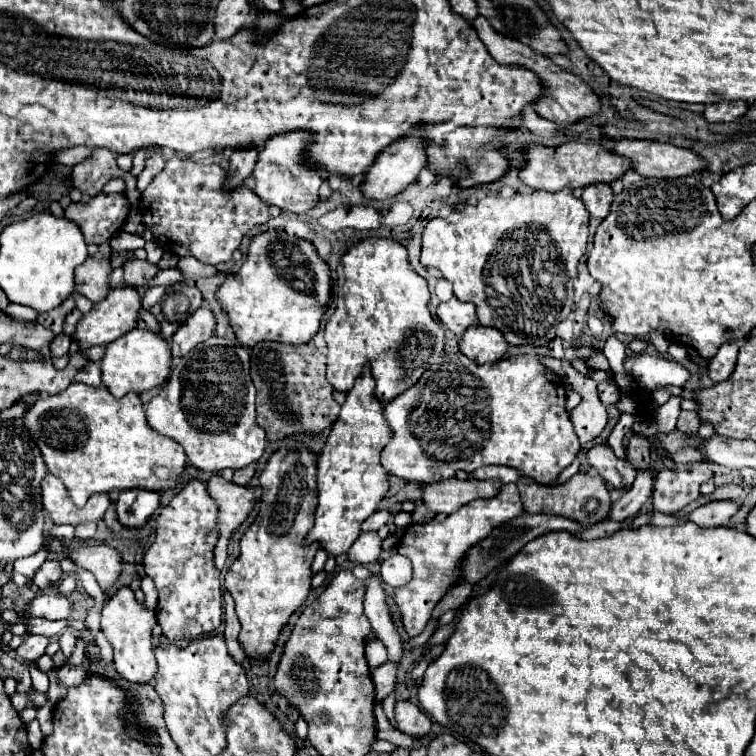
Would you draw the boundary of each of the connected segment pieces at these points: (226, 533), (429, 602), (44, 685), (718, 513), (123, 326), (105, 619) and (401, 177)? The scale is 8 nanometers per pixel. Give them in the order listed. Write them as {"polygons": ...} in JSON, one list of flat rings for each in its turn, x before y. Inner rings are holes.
{"polygons":[[[215,475,209,479,207,491,219,505,217,527,219,527,221,537,217,541,217,547,215,547,215,563,219,569,223,569,225,559,227,559,229,537,233,531,237,531,237,527,251,513,251,509,255,505,255,495,251,489,235,485,233,481,225,481,221,475]],[[509,483,503,485,497,497,471,501,469,505,449,515,445,521,433,519,427,523,411,523,403,531,397,543,397,553,411,559,413,579,403,587,393,589,393,599,399,609,403,629,409,637,417,637,425,629,435,605,453,587,453,581,457,581,457,565,461,563,461,557,465,557,465,549,477,545,477,541,483,541,497,525,503,525,505,521,511,521,521,513,523,505,519,501,517,485]],[[29,665,29,673,31,673,33,689,35,689,37,693,47,693,47,689,49,689,49,677,47,677,47,673,39,671,39,669,33,667,33,665]],[[711,501,703,507,697,507,689,521,701,525,701,527,721,527,731,515,735,515,739,505,735,501]],[[129,287,111,289,107,299,95,303,91,307,91,311,81,317,81,321,77,323,77,331,71,335,71,339,79,345,81,351,95,347,95,345,107,345,107,343,119,339,121,335,125,335,127,331,131,331,137,325,139,309,141,309,141,293,139,291,129,289]],[[129,587,117,589,117,593,113,593,103,605,101,631,105,633,105,637,111,641,115,649,115,659,113,659,115,671,119,673,119,677,123,677,129,683,135,683,135,685,153,683,157,675,157,661,153,655,153,643,151,643,151,631,155,625,157,625,155,611,149,611,141,603,137,603]],[[415,131,413,135,403,137,401,141,395,141,393,145,383,149,383,153,369,167,369,173,365,173,365,181,361,185,361,191,369,199,381,199,383,201,383,199,395,197,397,193,401,193,407,185,411,185,417,179,417,175,421,173,423,167,425,167,425,145,419,137,419,133]]]}

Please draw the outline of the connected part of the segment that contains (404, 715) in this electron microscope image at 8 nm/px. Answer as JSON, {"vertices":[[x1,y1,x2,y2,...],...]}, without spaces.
{"vertices":[[401,701,395,705,395,717,399,731,413,735,413,737,425,737,431,733,433,721,411,701]]}

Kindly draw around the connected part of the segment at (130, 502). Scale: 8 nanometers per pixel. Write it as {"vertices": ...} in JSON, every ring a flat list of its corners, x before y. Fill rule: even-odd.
{"vertices":[[145,489,121,491,117,499,119,523,129,529,143,527,159,507,159,499,161,499,159,493,147,493]]}

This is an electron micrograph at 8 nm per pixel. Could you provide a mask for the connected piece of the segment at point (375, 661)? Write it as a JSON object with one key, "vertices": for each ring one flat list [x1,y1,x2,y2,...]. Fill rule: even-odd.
{"vertices":[[371,641,365,647,365,657,369,661,369,669,373,671,373,669,381,667,383,663,387,663,387,649,381,641]]}

